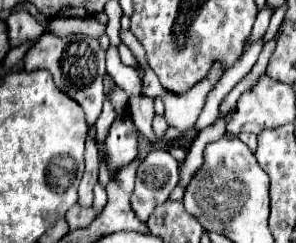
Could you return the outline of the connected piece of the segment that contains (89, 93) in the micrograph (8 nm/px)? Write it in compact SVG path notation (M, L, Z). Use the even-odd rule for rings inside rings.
M44 33L38 43L26 51L24 55L24 71L36 71L36 69L48 69L54 77L56 87L72 97L82 109L88 125L94 125L102 111L102 101L104 101L104 91L102 91L102 77L106 73L104 69L104 51L98 47L98 41L92 37L80 37L72 35L68 39L60 39L52 33ZM86 41L86 53L76 53L76 49L82 47Z

